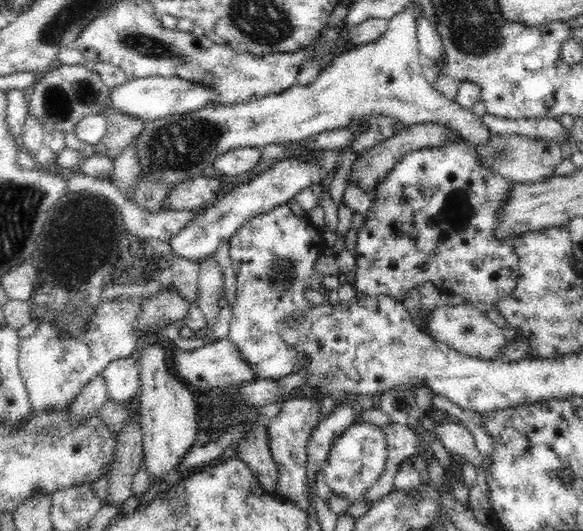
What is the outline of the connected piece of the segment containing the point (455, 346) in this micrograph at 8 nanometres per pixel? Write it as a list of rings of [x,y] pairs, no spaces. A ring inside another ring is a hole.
[[[470,304],[444,305],[431,311],[428,321],[429,334],[462,355],[483,360],[495,360],[510,339],[507,327],[497,326],[488,317],[487,311],[483,312]]]

